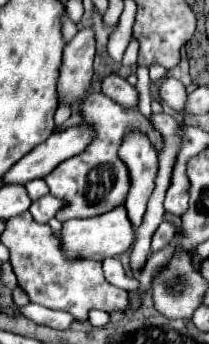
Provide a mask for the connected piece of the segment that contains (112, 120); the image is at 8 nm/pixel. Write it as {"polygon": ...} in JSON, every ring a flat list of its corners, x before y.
{"polygon":[[101,92,97,94,87,94,87,98,81,102,81,116,85,122,91,122,95,128,95,140,91,142,91,148,87,148,83,154,73,156,65,162,61,162,51,174,45,176,45,182,51,190,51,194,59,200,63,200,63,206,57,212,57,220,59,222,67,222,71,218,91,218,91,216,99,216,105,214,107,210,113,210,115,206,125,204,125,196,127,196,127,184,129,184,129,174,127,168,123,166,123,162,117,156,117,150,121,146,123,136,137,128,141,132,145,132,151,142,155,144,155,148,159,150,159,146,163,146,161,134,149,124,149,120,135,108,135,110,125,110,115,102,109,102,107,96,103,96]]}

